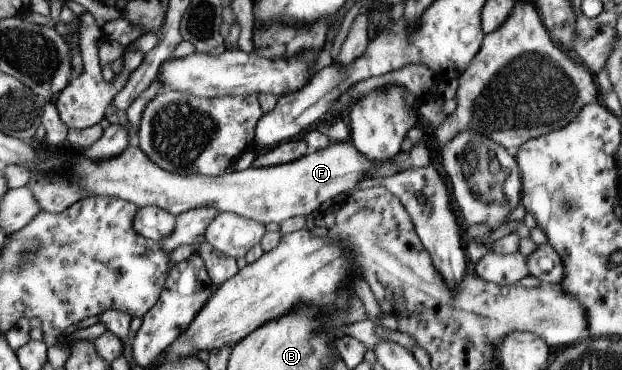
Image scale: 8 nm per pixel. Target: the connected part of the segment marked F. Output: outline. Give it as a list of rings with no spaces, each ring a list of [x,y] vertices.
[[[351,142],[332,143],[331,146],[314,153],[308,153],[300,159],[290,163],[283,163],[272,167],[255,168],[249,167],[244,171],[226,171],[218,177],[206,177],[197,173],[181,174],[170,173],[156,164],[153,164],[141,152],[139,147],[128,146],[126,150],[108,161],[90,161],[84,156],[79,156],[80,163],[69,160],[67,168],[62,173],[51,173],[50,175],[39,175],[32,177],[28,186],[33,191],[42,210],[55,214],[62,213],[72,204],[81,199],[107,195],[133,203],[136,207],[148,207],[155,205],[157,208],[178,216],[191,209],[207,207],[216,211],[229,211],[239,216],[253,219],[254,221],[267,225],[271,222],[282,223],[290,218],[308,217],[313,214],[324,202],[336,196],[351,192],[367,176],[367,172],[378,165],[372,165]]]

